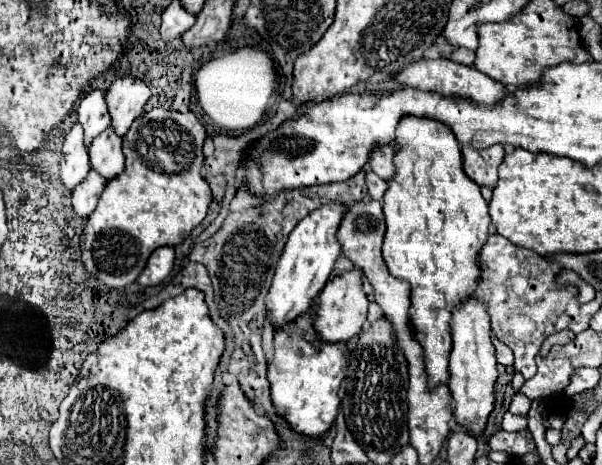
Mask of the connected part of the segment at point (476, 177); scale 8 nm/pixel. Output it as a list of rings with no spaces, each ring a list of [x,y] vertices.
[[[495,144],[487,150],[471,150],[465,146],[463,150],[463,172],[477,184],[495,188],[497,184],[497,166],[503,162],[503,146]]]

